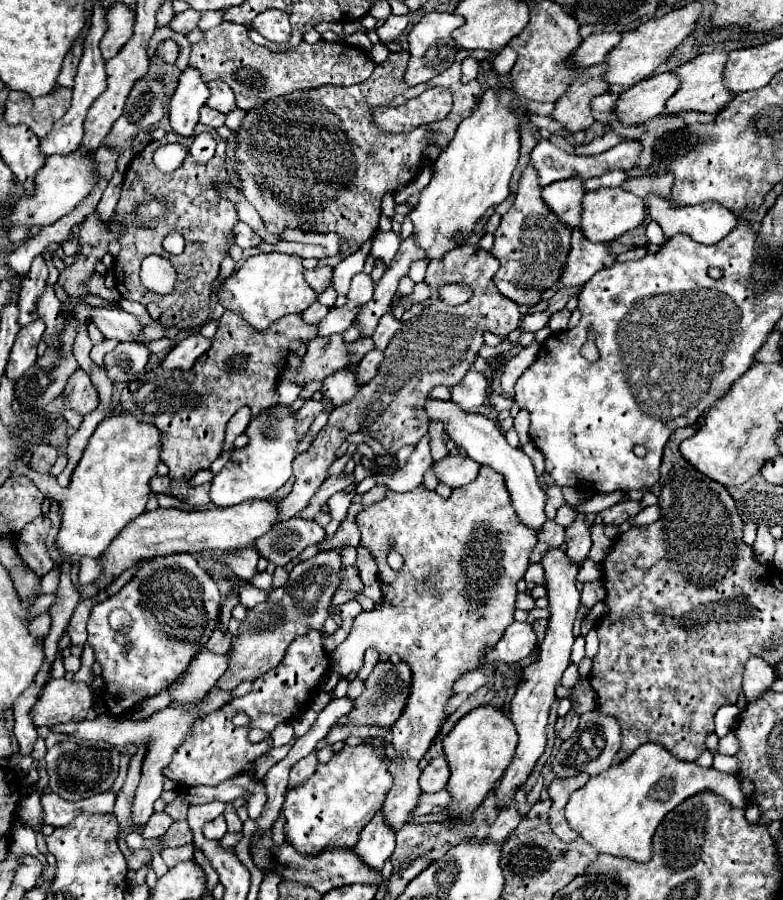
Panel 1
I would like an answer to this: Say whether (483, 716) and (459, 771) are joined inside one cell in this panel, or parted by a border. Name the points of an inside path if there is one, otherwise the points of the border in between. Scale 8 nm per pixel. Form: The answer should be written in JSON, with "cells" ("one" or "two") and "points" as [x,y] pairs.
{"cells":"one","points":[[472,727],[467,753]]}

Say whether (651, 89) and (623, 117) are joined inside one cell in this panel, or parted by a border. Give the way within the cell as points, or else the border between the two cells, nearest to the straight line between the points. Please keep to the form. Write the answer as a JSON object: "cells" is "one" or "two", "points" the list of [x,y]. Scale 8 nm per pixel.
{"cells":"one","points":[[641,107]]}

